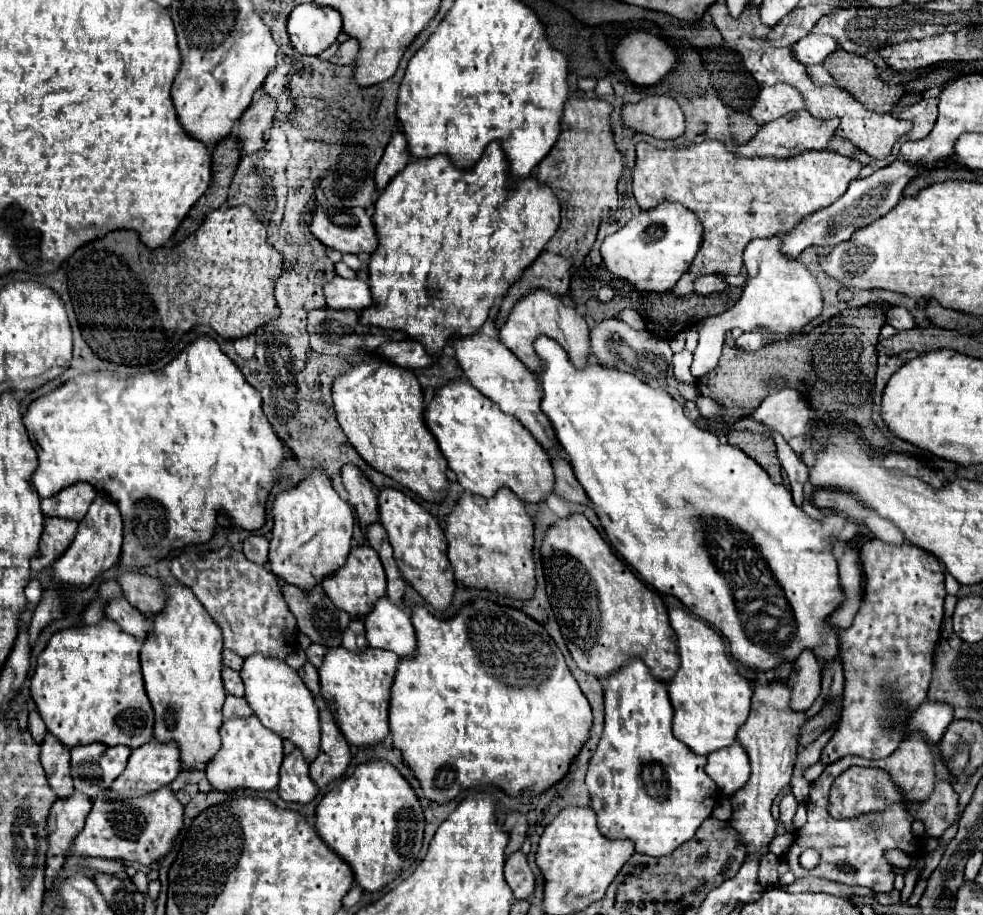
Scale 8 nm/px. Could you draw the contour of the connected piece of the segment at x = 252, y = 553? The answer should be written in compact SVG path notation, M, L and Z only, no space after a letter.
M249 536L243 542L243 554L257 564L267 564L267 550L269 550L269 542L263 536Z

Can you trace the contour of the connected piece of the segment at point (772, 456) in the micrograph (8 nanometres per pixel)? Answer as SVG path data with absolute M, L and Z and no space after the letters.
M733 430L729 436L729 444L741 448L745 454L749 454L769 476L775 484L781 484L781 464L777 460L775 452L775 442L769 432L757 434L757 432L747 432L747 430Z

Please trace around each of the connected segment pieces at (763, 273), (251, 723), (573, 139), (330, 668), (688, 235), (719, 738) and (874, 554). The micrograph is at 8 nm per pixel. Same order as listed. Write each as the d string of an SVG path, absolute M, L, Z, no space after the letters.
M783 234L765 240L757 238L747 244L743 252L743 266L749 278L741 298L733 308L729 308L721 316L711 316L698 322L699 340L691 364L691 374L695 378L705 376L717 366L723 346L723 336L733 328L740 328L743 332L750 332L753 328L769 328L777 332L775 334L777 340L783 340L789 338L793 332L799 332L805 324L809 324L813 318L821 314L823 300L817 280L799 260L789 260L781 254L779 250L781 238Z
M257 716L225 720L221 726L223 746L217 756L207 764L207 780L213 790L255 790L271 792L279 786L279 766L283 762L283 740L269 728L265 728Z
M571 92L569 100L565 104L559 140L553 146L553 150L543 158L543 162L537 166L537 172L535 172L535 178L541 184L545 184L551 190L555 190L555 194L559 198L559 206L561 206L561 224L559 224L559 230L555 232L555 236L547 242L547 246L539 254L539 258L525 270L523 278L517 284L513 284L513 288L503 298L503 304L499 308L495 326L497 326L497 322L505 320L505 314L509 314L509 310L513 310L513 306L519 302L519 298L523 298L525 294L529 294L529 290L545 288L545 290L549 290L557 298L565 296L569 292L569 282L571 282L573 272L583 264L583 260L591 252L591 246L595 242L597 228L599 228L601 220L605 216L611 216L617 210L617 180L619 180L619 174L623 170L623 158L621 158L621 154L617 152L617 148L613 144L613 132L611 132L611 126L609 126L611 108L613 106L609 102L605 102L605 100L577 98Z
M343 646L329 648L323 666L319 668L321 696L327 702L327 708L331 710L339 730L343 732L349 744L371 746L383 742L389 734L387 718L397 664L399 656L389 650L367 648L365 652L355 654Z
M663 202L653 210L631 218L621 230L607 236L601 244L605 268L621 280L631 282L641 292L669 292L689 270L699 246L703 228L697 216L677 202Z
M669 608L669 618L677 634L681 656L681 668L667 686L671 704L675 708L673 734L691 752L709 756L711 752L735 742L739 726L743 726L749 716L753 690L725 654L723 638L707 622L679 608Z
M869 540L863 544L859 556L861 564L865 566L865 596L851 628L839 632L841 660L845 662L843 712L835 734L821 752L823 764L837 762L847 754L879 760L887 758L899 746L903 734L901 730L893 734L891 728L903 724L905 716L925 700L933 672L933 648L941 636L945 572L941 570L941 562L933 554L919 550L911 542L891 546L881 540Z

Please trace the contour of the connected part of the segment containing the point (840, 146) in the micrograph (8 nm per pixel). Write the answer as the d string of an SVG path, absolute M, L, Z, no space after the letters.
M833 136L825 148L833 150L833 152L837 152L841 156L853 156L853 152L855 152L855 146L849 140L839 138L839 136Z

